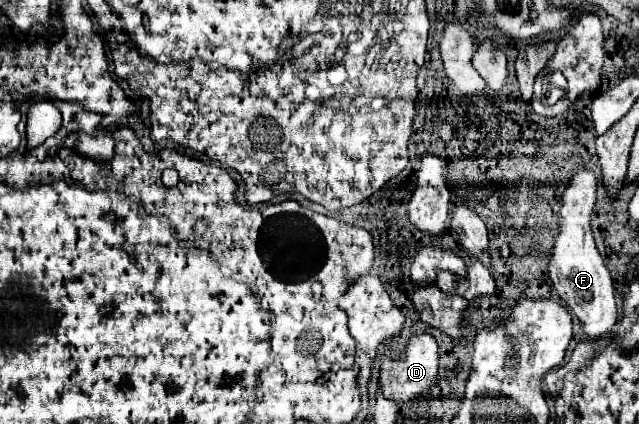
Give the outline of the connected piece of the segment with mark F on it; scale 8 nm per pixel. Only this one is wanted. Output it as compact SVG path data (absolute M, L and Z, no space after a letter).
M578 166L576 174L572 176L570 186L564 192L560 214L560 234L554 244L554 252L550 256L548 274L552 286L560 300L568 306L572 316L576 316L582 324L582 332L596 340L602 334L608 334L618 320L616 312L616 298L614 298L614 284L608 268L604 266L602 256L598 254L590 230L590 218L596 204L596 176L592 170Z

